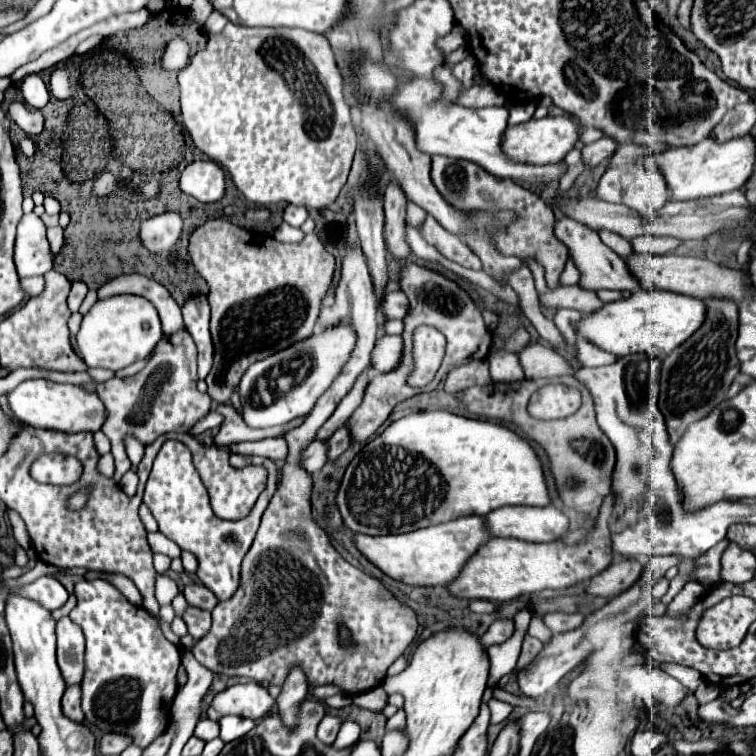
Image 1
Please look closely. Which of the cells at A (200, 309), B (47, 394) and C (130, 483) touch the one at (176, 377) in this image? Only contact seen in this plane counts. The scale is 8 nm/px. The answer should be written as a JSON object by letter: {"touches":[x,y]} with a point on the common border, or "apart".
{"A":{"touches":[196,349]},"B":{"touches":[103,404]},"C":{"touches":[122,475]}}

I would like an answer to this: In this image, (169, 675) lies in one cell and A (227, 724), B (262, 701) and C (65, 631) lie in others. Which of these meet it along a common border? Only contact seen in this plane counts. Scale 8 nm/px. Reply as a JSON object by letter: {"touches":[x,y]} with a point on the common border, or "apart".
{"A":"apart","B":"apart","C":{"touches":[85,645]}}

